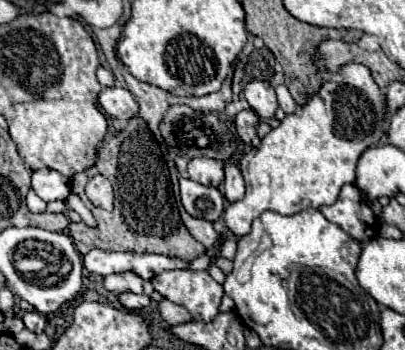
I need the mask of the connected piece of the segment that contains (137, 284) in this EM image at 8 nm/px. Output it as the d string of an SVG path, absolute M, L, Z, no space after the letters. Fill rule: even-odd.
M134 271L106 275L102 279L102 285L106 287L106 291L112 291L116 295L126 293L126 291L132 291L132 293L142 295L142 291L144 291L144 279L138 273L134 273Z

